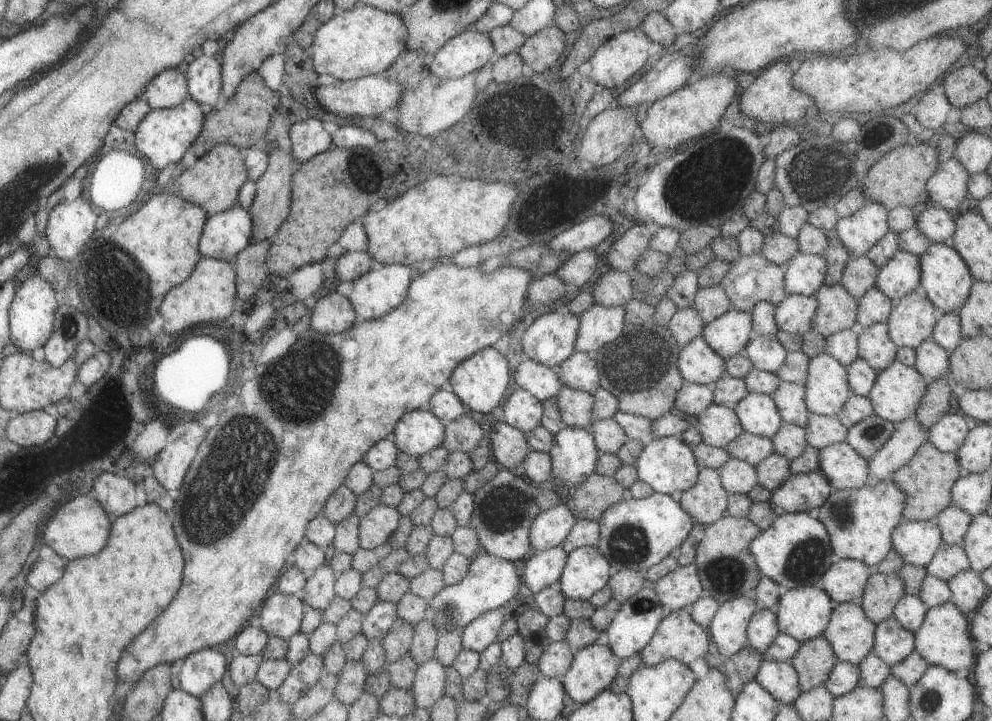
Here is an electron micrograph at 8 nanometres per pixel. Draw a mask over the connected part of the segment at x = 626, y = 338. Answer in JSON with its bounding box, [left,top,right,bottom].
[593,320,684,421]

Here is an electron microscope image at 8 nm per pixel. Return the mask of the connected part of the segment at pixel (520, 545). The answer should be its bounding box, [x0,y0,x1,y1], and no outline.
[468,469,540,563]

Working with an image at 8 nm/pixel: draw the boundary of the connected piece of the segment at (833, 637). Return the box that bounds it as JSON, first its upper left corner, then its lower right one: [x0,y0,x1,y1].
[820,601,875,665]

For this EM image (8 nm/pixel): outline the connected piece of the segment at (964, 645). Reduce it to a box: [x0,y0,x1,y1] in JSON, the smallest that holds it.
[914,600,973,673]

